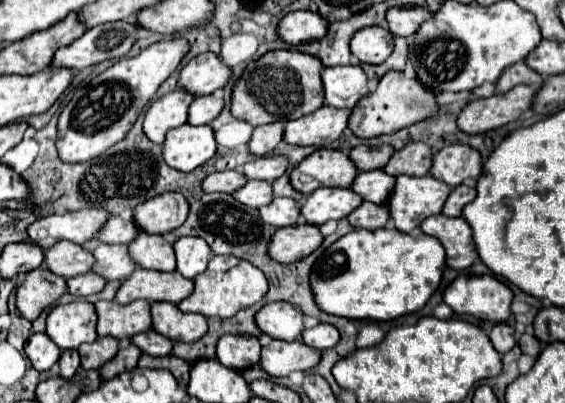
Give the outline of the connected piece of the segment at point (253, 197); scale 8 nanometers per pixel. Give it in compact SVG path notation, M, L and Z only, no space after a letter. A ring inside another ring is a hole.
M249 180L243 188L233 192L233 196L245 206L261 208L273 200L273 188L267 180Z

